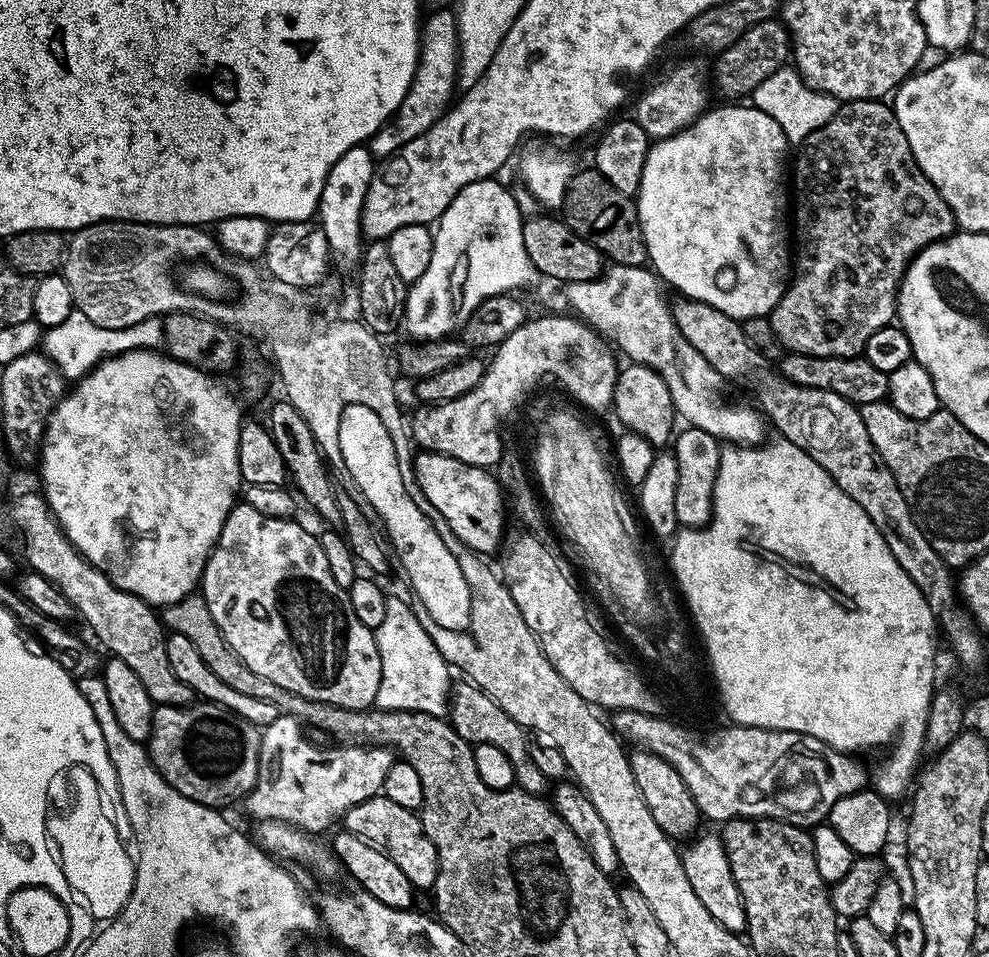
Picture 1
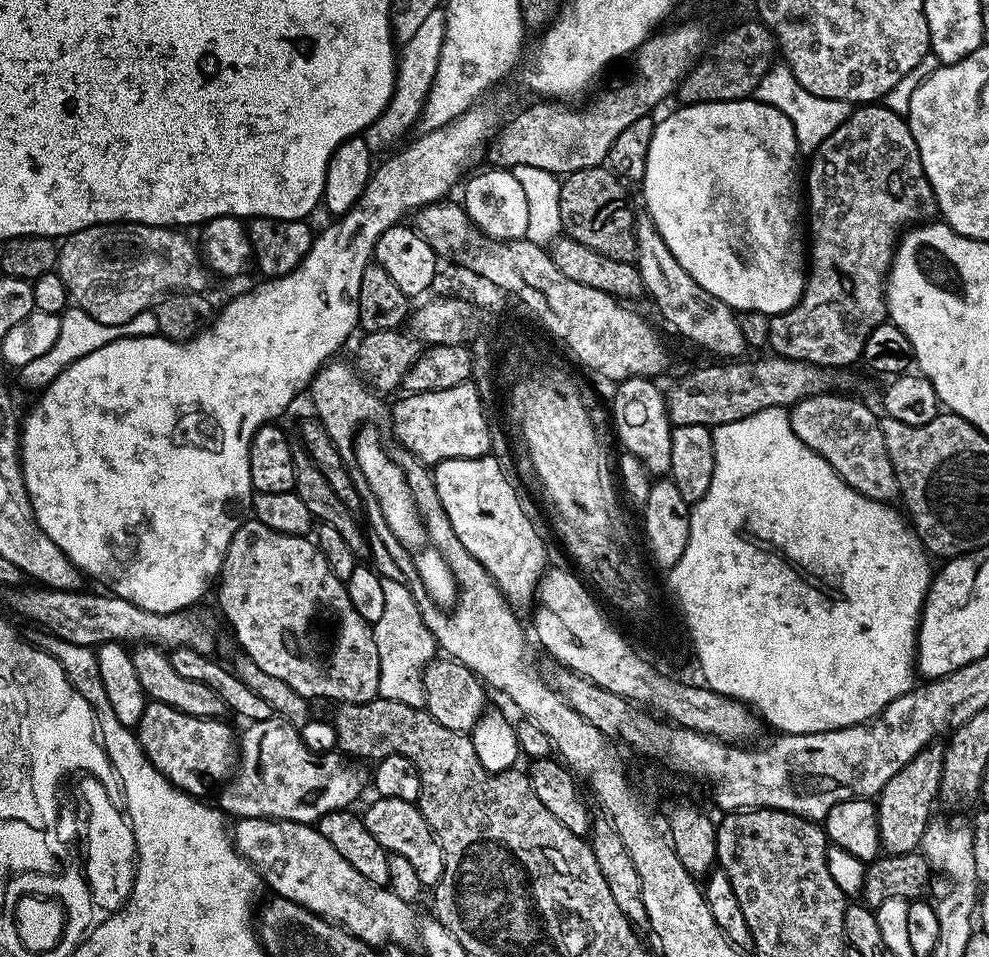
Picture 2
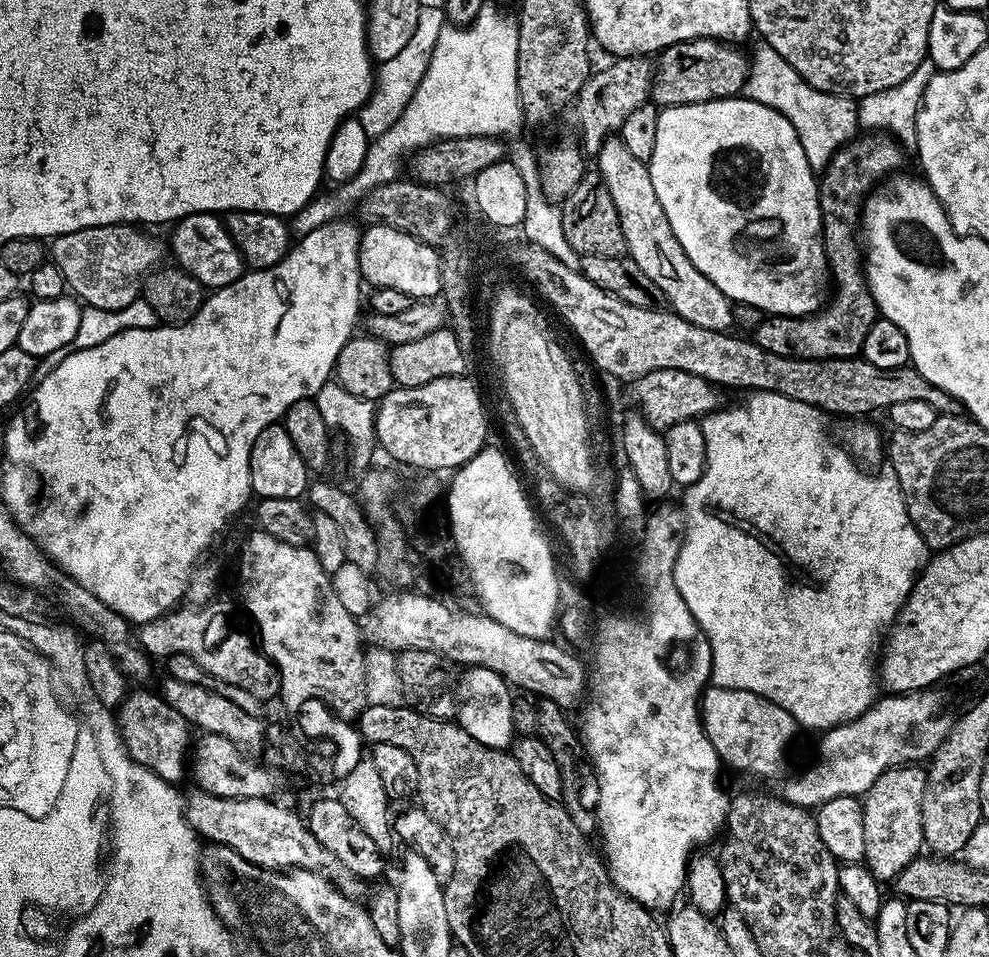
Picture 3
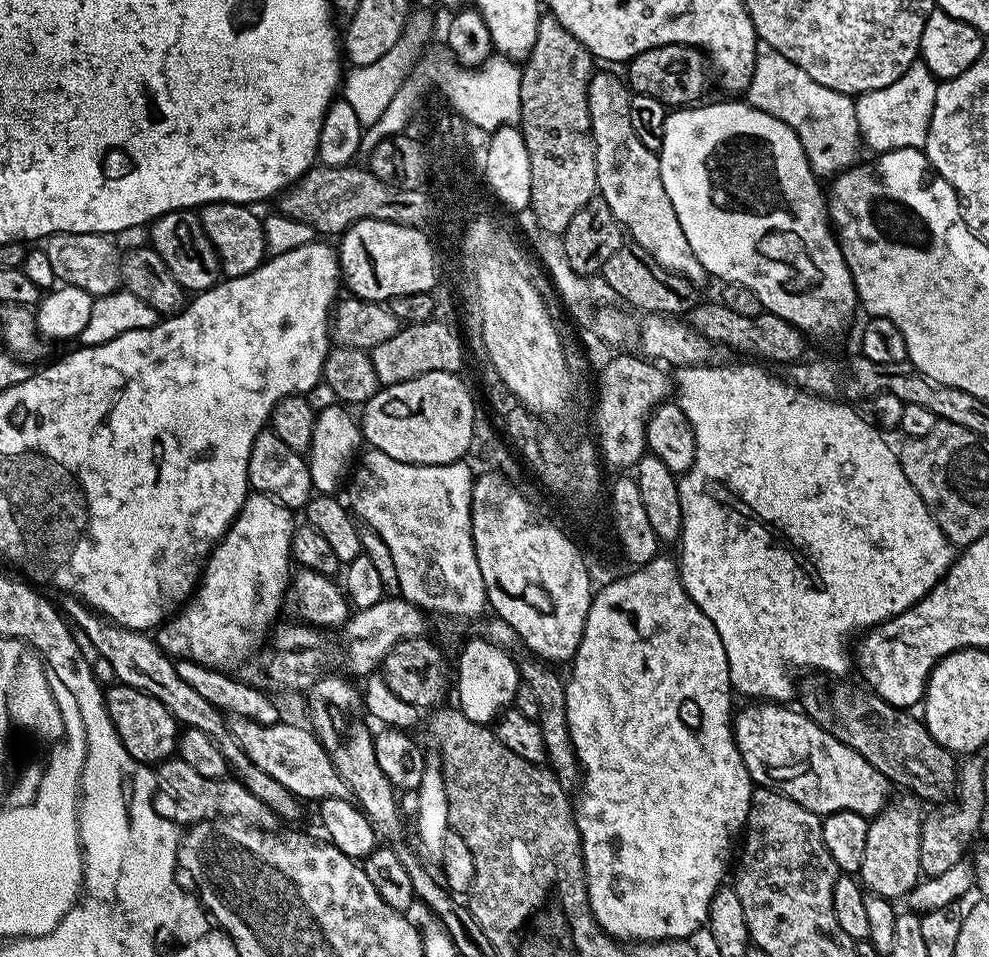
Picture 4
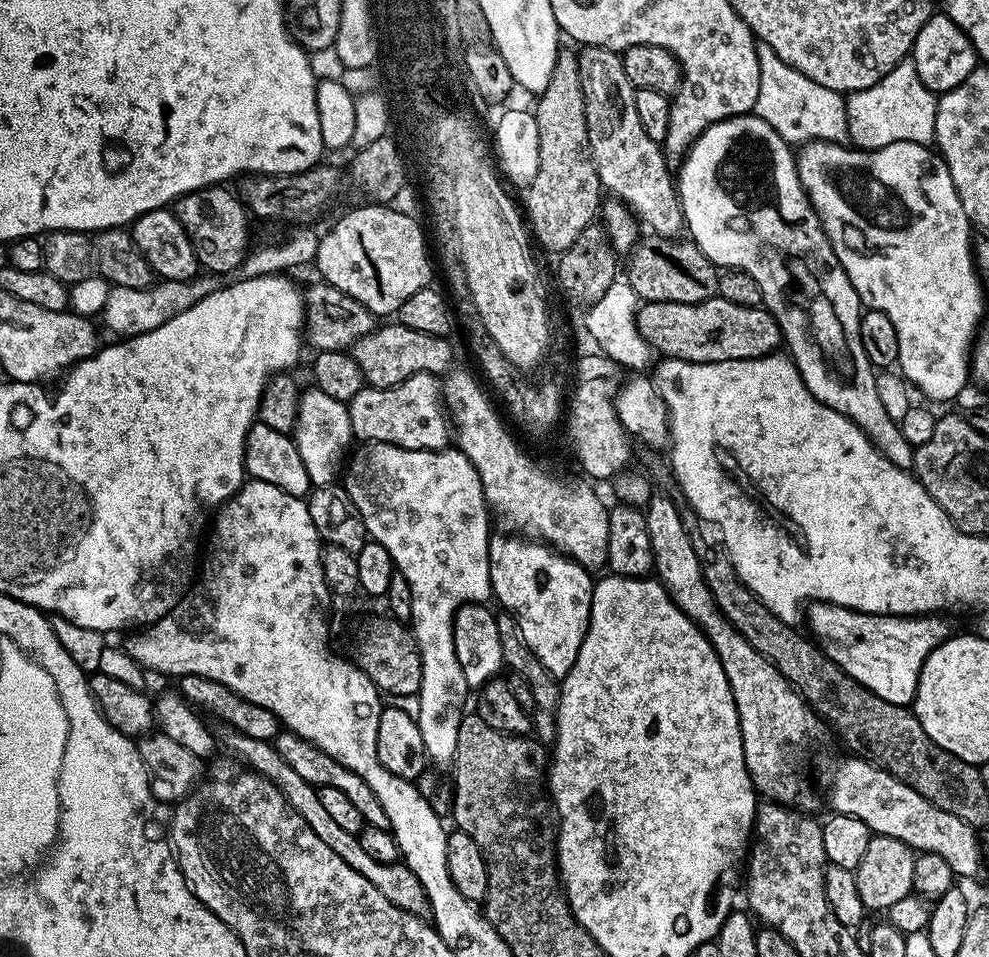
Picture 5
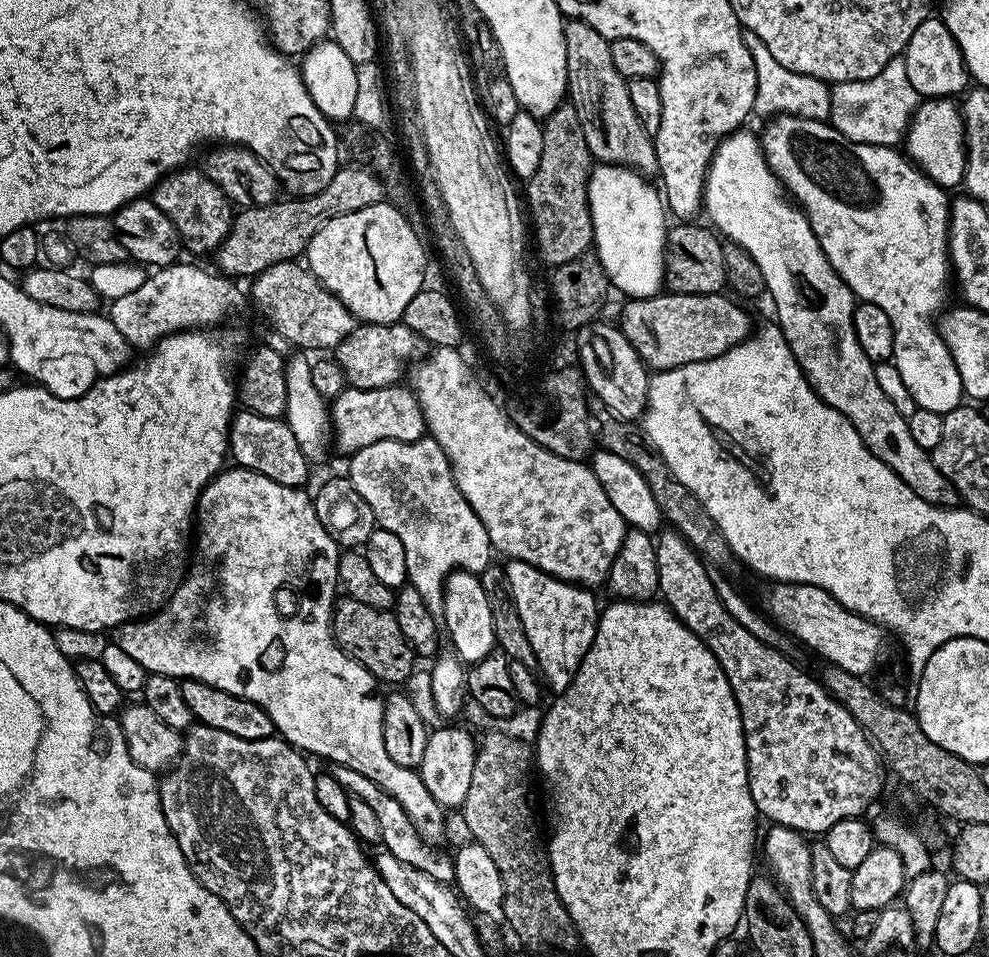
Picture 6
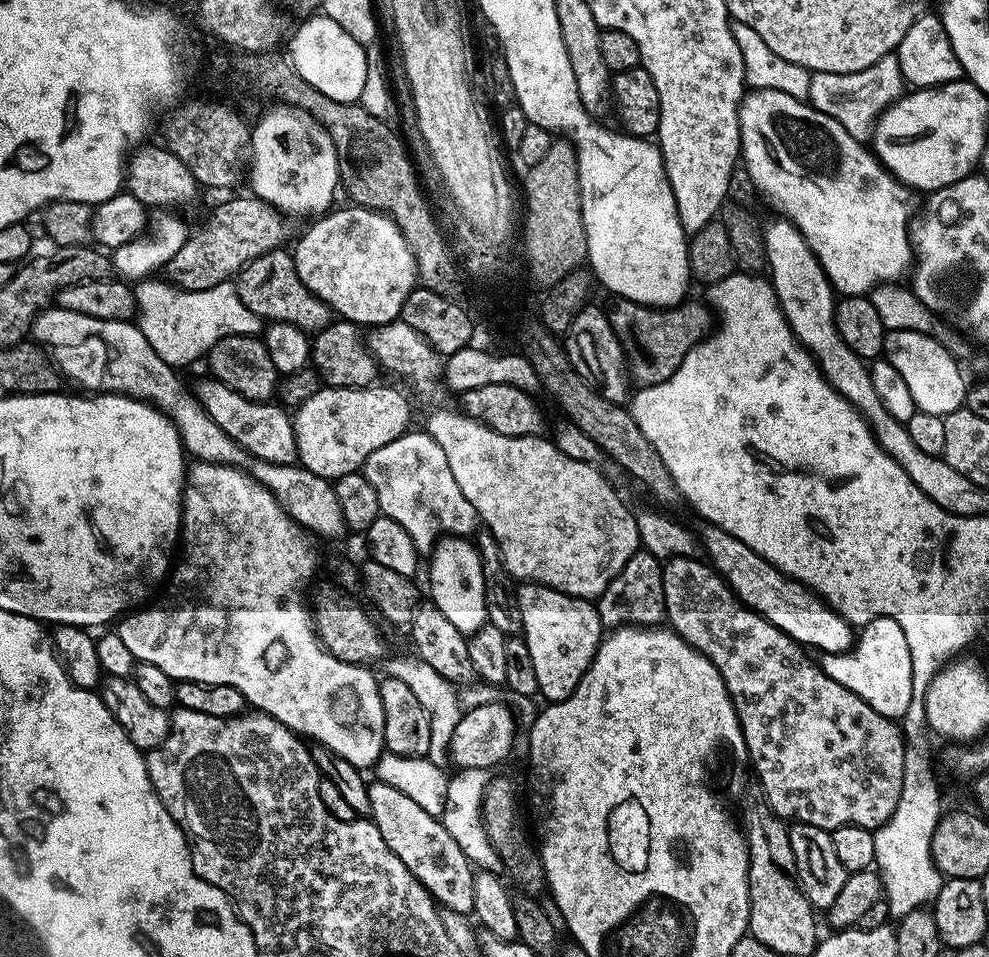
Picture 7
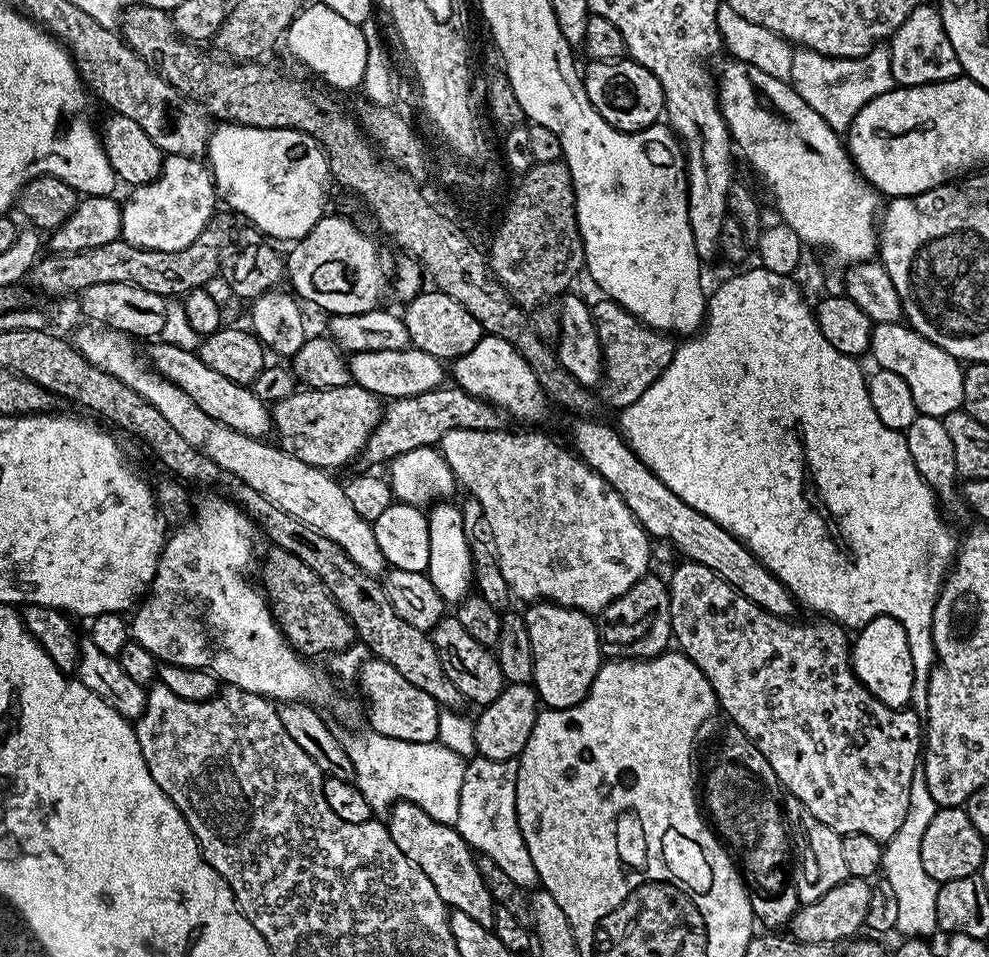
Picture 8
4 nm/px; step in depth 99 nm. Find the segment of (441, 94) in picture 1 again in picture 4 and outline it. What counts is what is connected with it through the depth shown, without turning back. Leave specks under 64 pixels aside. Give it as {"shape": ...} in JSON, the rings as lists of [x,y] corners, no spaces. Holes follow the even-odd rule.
{"shape":[[[420,8],[417,12],[410,13],[409,16],[405,15],[403,22],[404,29],[398,42],[394,42],[394,46],[390,46],[390,50],[386,50],[386,54],[382,54],[378,62],[370,62],[370,66],[349,67],[343,77],[342,98],[350,102],[350,107],[354,110],[354,115],[361,126],[373,124],[378,122],[378,118],[382,118],[382,113],[386,110],[386,106],[390,106],[394,94],[398,94],[402,82],[425,55],[424,47],[427,46],[428,39],[432,36],[431,14],[426,9]]]}

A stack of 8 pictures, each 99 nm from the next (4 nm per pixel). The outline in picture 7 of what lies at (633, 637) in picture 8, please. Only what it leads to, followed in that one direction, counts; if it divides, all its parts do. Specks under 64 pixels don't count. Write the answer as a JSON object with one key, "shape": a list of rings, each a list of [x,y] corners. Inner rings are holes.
{"shape":[[[643,550],[636,551],[630,558],[630,562],[626,562],[626,566],[618,570],[610,586],[606,586],[606,590],[595,601],[601,625],[608,630],[625,626],[654,628],[663,625],[666,620],[664,610],[666,590],[662,586],[663,573],[664,564],[658,557]]]}

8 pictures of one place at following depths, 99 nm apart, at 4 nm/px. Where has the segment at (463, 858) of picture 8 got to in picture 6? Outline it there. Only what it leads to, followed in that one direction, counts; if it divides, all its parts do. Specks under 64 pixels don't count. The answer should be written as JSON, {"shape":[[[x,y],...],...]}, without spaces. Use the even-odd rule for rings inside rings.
{"shape":[[[332,764],[330,775],[348,791],[349,796],[362,798],[362,802],[366,802],[370,806],[370,810],[374,810],[374,814],[378,814],[378,826],[382,826],[380,839],[383,847],[390,854],[394,854],[394,858],[398,858],[398,862],[406,862],[410,866],[430,874],[430,878],[443,884],[451,885],[455,881],[456,874],[452,865],[452,856],[449,853],[439,852],[436,846],[425,840],[414,826],[412,819],[406,814],[403,806],[390,794],[386,794],[386,790],[382,790],[373,780],[366,778],[366,774],[358,774],[358,770],[350,770],[341,764]]]}

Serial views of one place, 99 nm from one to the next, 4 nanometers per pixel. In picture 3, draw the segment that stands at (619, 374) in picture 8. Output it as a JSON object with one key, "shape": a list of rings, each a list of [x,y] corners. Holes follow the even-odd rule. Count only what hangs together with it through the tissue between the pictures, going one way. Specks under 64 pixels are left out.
{"shape":[[[872,130],[849,140],[822,169],[818,180],[822,238],[828,271],[834,277],[834,291],[822,310],[811,316],[769,315],[764,319],[754,333],[756,344],[762,346],[762,350],[770,350],[770,354],[778,354],[782,358],[807,360],[859,357],[863,353],[866,334],[870,326],[874,326],[878,313],[868,281],[864,278],[858,225],[862,220],[865,200],[881,181],[903,169],[900,167],[904,164],[904,155],[905,149],[895,136],[883,130]]]}

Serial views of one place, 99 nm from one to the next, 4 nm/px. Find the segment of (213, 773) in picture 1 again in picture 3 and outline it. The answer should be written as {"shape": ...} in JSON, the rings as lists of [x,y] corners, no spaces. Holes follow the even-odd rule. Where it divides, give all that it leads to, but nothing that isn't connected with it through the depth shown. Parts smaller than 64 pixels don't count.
{"shape":[[[129,691],[118,706],[118,727],[120,737],[124,740],[124,748],[134,762],[146,766],[169,782],[177,782],[176,780],[186,776],[190,768],[193,729],[188,720],[178,714],[178,710],[174,710],[165,702],[163,695]]]}

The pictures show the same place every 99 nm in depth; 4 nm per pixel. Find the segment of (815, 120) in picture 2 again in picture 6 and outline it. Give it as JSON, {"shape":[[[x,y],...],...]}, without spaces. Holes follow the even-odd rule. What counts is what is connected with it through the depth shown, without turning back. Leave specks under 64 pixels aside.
{"shape":[[[744,32],[744,41],[750,50],[750,58],[754,58],[756,71],[756,106],[755,115],[771,118],[778,115],[801,116],[811,120],[828,120],[830,117],[830,88],[825,81],[798,74],[794,70],[786,70],[770,50],[766,50],[766,42],[758,38],[758,34]]]}

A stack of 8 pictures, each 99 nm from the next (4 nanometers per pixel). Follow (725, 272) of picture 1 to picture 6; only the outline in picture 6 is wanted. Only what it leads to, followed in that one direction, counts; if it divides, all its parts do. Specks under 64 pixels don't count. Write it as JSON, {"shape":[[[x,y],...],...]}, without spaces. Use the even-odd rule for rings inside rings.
{"shape":[[[741,130],[727,136],[716,147],[704,183],[703,211],[706,216],[708,212],[712,219],[711,227],[725,241],[742,246],[750,254],[750,258],[758,262],[767,295],[772,295],[772,304],[776,307],[775,323],[780,325],[798,366],[816,395],[851,422],[870,454],[886,462],[886,466],[890,466],[890,470],[894,470],[894,474],[898,474],[898,478],[902,478],[902,482],[906,482],[906,486],[910,486],[914,494],[918,494],[926,502],[939,504],[942,508],[953,507],[958,500],[956,487],[943,476],[938,466],[934,466],[929,449],[914,442],[908,418],[898,412],[885,391],[878,386],[878,379],[875,377],[876,364],[866,358],[866,354],[862,354],[862,346],[858,346],[858,334],[854,334],[854,310],[858,303],[856,297],[852,295],[846,282],[842,282],[834,266],[830,266],[807,216],[785,192],[784,185],[766,162],[761,137],[757,133],[755,136],[752,132]]]}

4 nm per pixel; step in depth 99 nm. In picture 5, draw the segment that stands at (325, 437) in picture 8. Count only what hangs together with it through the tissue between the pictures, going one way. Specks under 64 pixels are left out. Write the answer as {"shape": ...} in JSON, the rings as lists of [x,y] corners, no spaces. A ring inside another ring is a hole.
{"shape":[[[419,372],[393,388],[365,386],[347,405],[352,434],[357,441],[431,452],[449,447],[450,417],[442,399],[441,381],[433,373]]]}

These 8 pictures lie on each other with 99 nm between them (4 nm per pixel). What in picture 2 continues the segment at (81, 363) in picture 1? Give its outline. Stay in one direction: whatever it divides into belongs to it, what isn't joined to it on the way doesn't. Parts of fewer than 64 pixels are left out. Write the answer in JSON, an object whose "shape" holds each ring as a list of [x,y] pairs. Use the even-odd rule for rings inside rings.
{"shape":[[[70,306],[61,313],[60,322],[60,332],[54,346],[46,354],[19,367],[17,374],[19,374],[18,380],[22,387],[34,390],[33,392],[42,390],[66,365],[73,364],[78,358],[85,357],[86,354],[93,353],[99,347],[108,345],[122,336],[153,336],[159,333],[157,316],[153,309],[140,311],[128,322],[106,324],[98,322],[81,308]]]}

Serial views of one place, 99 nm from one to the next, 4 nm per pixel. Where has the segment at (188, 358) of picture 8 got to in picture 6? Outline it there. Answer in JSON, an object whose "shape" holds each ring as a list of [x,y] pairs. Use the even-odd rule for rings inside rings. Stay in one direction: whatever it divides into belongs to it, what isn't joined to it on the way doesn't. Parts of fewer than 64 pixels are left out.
{"shape":[[[247,410],[237,411],[228,430],[228,447],[231,459],[236,459],[233,461],[241,468],[266,474],[266,478],[274,478],[282,486],[304,488],[307,485],[310,462],[302,454],[302,446],[298,446],[288,423],[279,416],[266,418]]]}

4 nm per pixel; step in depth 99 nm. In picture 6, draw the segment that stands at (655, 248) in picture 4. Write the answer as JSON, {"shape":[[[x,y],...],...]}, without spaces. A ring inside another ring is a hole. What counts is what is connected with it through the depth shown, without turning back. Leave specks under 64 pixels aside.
{"shape":[[[569,19],[564,25],[566,38],[566,74],[568,75],[567,99],[578,110],[578,122],[582,122],[582,130],[586,134],[586,146],[590,150],[593,161],[601,164],[621,164],[641,174],[655,173],[658,169],[656,146],[653,137],[644,128],[644,123],[634,110],[634,102],[630,102],[628,81],[610,59],[610,42],[598,30],[586,26],[586,22]]]}

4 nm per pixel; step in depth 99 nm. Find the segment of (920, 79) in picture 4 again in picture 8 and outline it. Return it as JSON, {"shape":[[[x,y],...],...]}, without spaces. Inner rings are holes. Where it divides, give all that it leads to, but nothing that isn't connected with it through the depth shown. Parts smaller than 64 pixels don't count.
{"shape":[[[881,42],[864,56],[853,60],[840,60],[836,56],[823,56],[809,48],[797,47],[792,54],[792,79],[796,93],[832,128],[847,129],[852,119],[874,98],[886,94],[894,87],[892,79],[892,49]]]}

